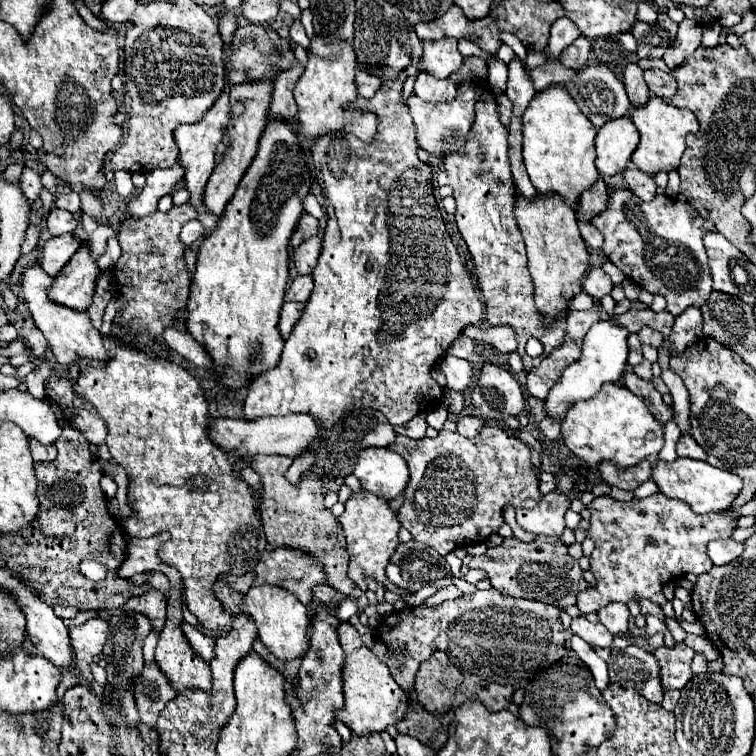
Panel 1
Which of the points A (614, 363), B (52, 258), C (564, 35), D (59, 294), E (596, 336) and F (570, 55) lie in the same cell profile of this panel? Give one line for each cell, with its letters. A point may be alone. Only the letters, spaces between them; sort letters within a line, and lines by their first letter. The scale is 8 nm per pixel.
A E
B
C
D
F

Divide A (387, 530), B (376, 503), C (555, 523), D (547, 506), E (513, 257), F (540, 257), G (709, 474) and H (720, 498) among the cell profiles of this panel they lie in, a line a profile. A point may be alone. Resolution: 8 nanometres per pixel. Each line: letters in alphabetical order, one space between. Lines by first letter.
A B
C D
E
F
G H

